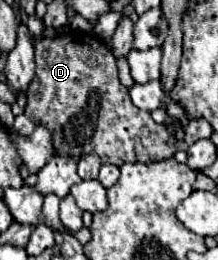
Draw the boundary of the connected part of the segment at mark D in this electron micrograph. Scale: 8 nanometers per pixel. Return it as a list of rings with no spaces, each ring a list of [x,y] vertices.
[[[71,31],[61,37],[47,37],[35,45],[35,65],[35,77],[27,89],[25,115],[31,117],[35,125],[43,125],[53,133],[53,145],[59,155],[81,157],[95,153],[103,163],[121,167],[129,161],[163,161],[173,157],[177,151],[177,143],[171,137],[169,129],[155,123],[147,111],[135,109],[127,87],[119,81],[115,55],[111,53],[109,45],[105,45],[97,35]]]

